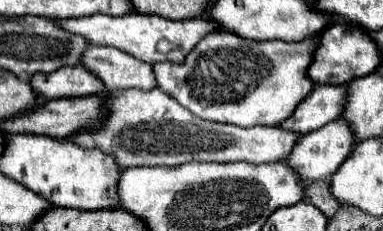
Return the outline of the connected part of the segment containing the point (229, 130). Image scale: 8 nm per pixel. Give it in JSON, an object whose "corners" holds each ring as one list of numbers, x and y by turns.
{"corners":[[119,90,107,98,109,118,95,132,79,132,69,140,87,148,101,148,117,158,123,168,131,166,179,166,185,162,281,162,297,140,299,132,287,132,281,126,239,128,231,124,207,122,183,108,163,90]]}

